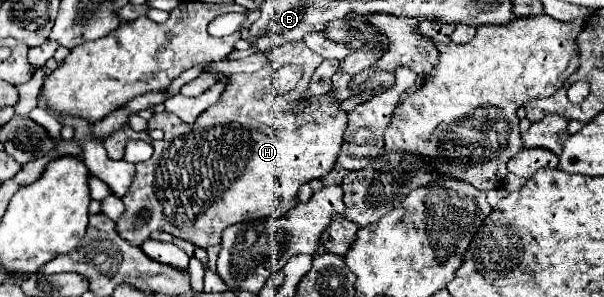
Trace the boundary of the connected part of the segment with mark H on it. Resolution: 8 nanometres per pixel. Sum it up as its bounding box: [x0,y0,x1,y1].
[103,41,347,247]

